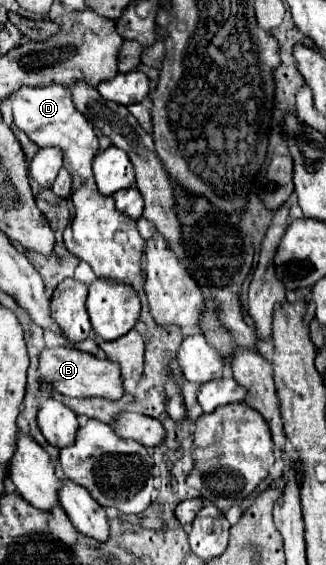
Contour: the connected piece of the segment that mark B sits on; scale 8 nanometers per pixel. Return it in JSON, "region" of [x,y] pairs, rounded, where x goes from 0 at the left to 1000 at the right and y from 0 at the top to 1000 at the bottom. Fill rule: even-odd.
{"region":[[[138,616],[120,637],[120,658],[132,676],[150,676],[181,697],[218,704],[328,704],[328,708],[371,708],[383,697],[371,651],[359,641],[328,634],[291,634],[267,623],[236,616]]]}

